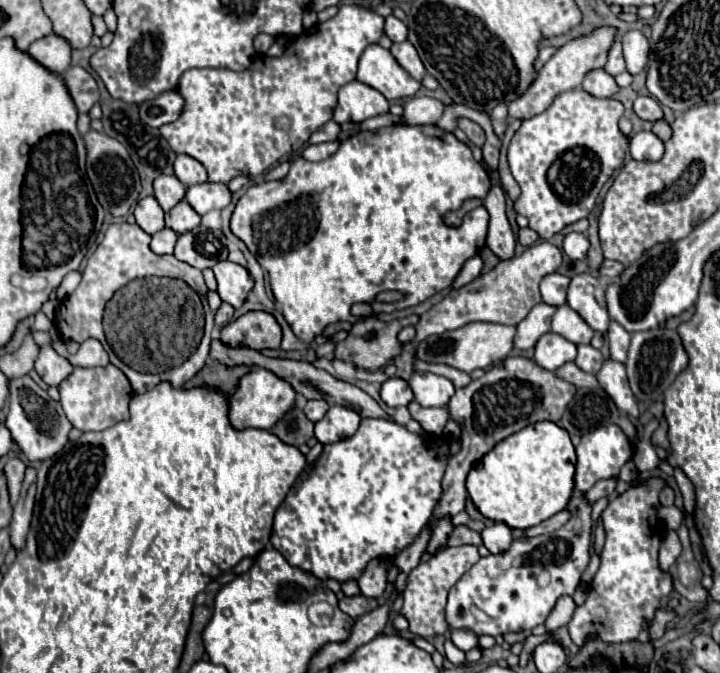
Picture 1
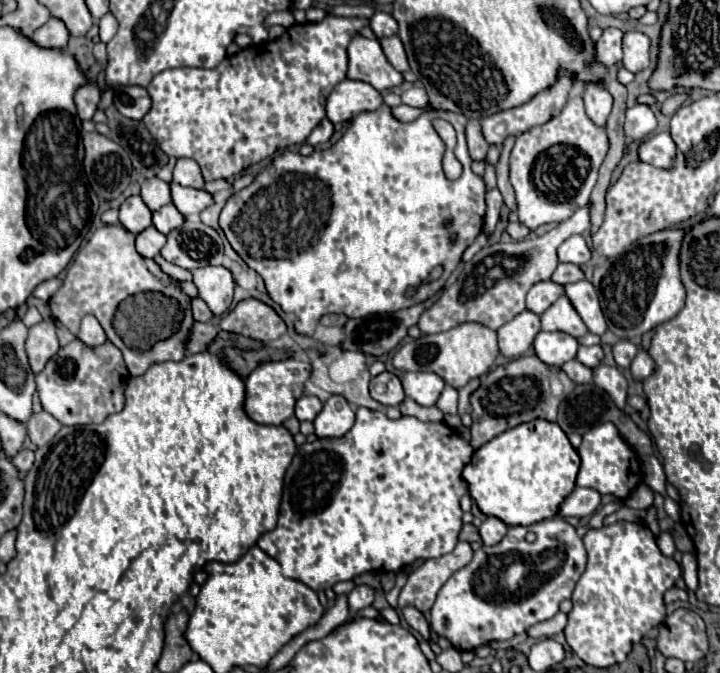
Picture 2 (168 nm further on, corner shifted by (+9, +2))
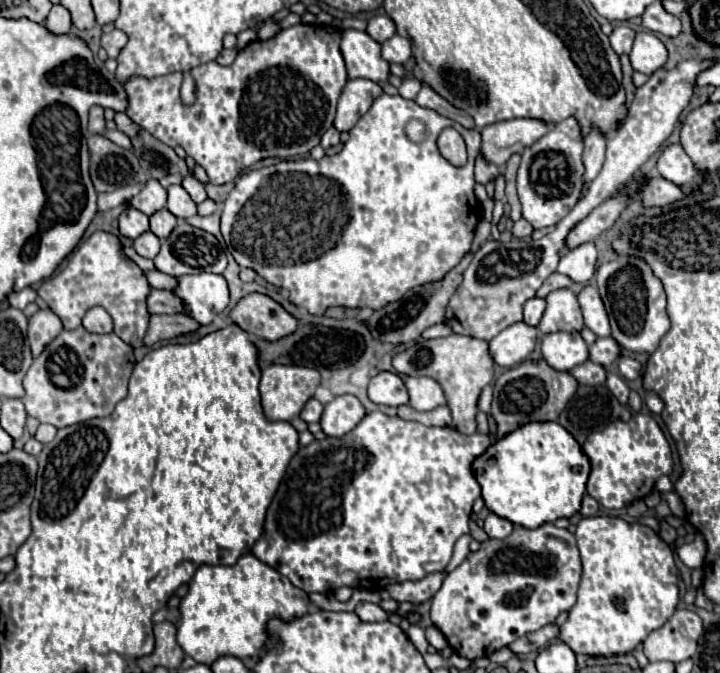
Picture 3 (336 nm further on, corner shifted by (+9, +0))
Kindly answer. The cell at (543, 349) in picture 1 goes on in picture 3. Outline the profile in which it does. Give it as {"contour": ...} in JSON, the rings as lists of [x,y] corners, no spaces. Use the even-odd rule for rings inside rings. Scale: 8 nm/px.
{"contour":[[[554,332],[542,338],[542,354],[554,370],[568,372],[588,360],[588,346],[578,332]]]}

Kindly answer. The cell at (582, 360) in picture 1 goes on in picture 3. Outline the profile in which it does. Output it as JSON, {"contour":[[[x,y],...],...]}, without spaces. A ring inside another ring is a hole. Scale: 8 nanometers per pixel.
{"contour":[[[598,338],[592,346],[590,346],[590,360],[600,364],[600,366],[608,366],[612,364],[618,356],[620,356],[620,346],[614,338]]]}

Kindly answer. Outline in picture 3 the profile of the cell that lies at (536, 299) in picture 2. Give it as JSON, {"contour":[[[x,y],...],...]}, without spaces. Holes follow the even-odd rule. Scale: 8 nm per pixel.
{"contour":[[[538,296],[530,298],[524,304],[524,322],[530,324],[530,326],[538,326],[538,322],[540,322],[540,318],[544,314],[544,306],[546,306],[544,298],[538,298]]]}

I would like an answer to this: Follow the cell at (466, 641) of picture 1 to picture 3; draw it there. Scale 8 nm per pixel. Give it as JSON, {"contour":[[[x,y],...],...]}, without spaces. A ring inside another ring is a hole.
{"contour":[[[428,626],[428,628],[426,628],[426,640],[428,640],[438,652],[448,646],[444,634],[440,634],[440,630],[436,630],[436,626]]]}

